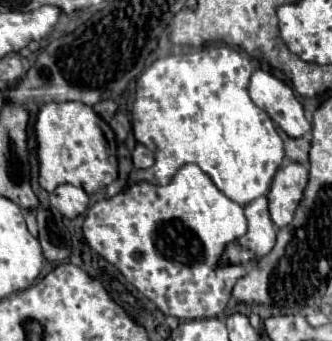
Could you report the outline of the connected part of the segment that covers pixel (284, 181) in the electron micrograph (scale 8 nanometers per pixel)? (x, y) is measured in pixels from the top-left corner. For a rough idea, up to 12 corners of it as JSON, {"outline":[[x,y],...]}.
{"outline":[[292,162],[268,192],[270,218],[282,228],[308,184],[308,168]]}

